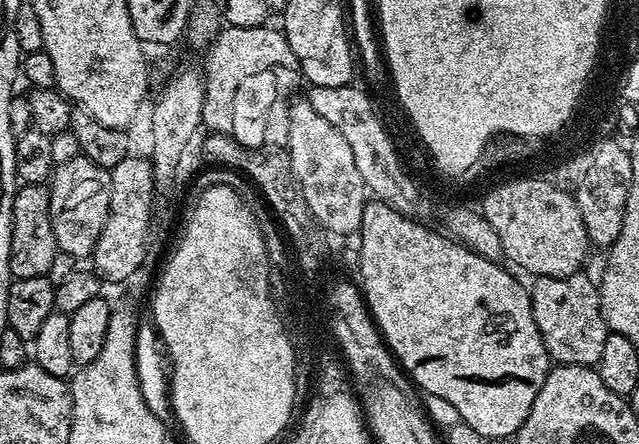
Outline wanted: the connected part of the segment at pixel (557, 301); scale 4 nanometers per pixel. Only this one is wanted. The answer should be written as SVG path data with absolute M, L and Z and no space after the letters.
M585 274L575 276L541 276L531 285L532 309L534 322L538 326L538 334L542 334L542 342L546 346L549 357L556 364L586 364L594 366L602 358L602 350L608 337L608 323L600 309L600 289Z

